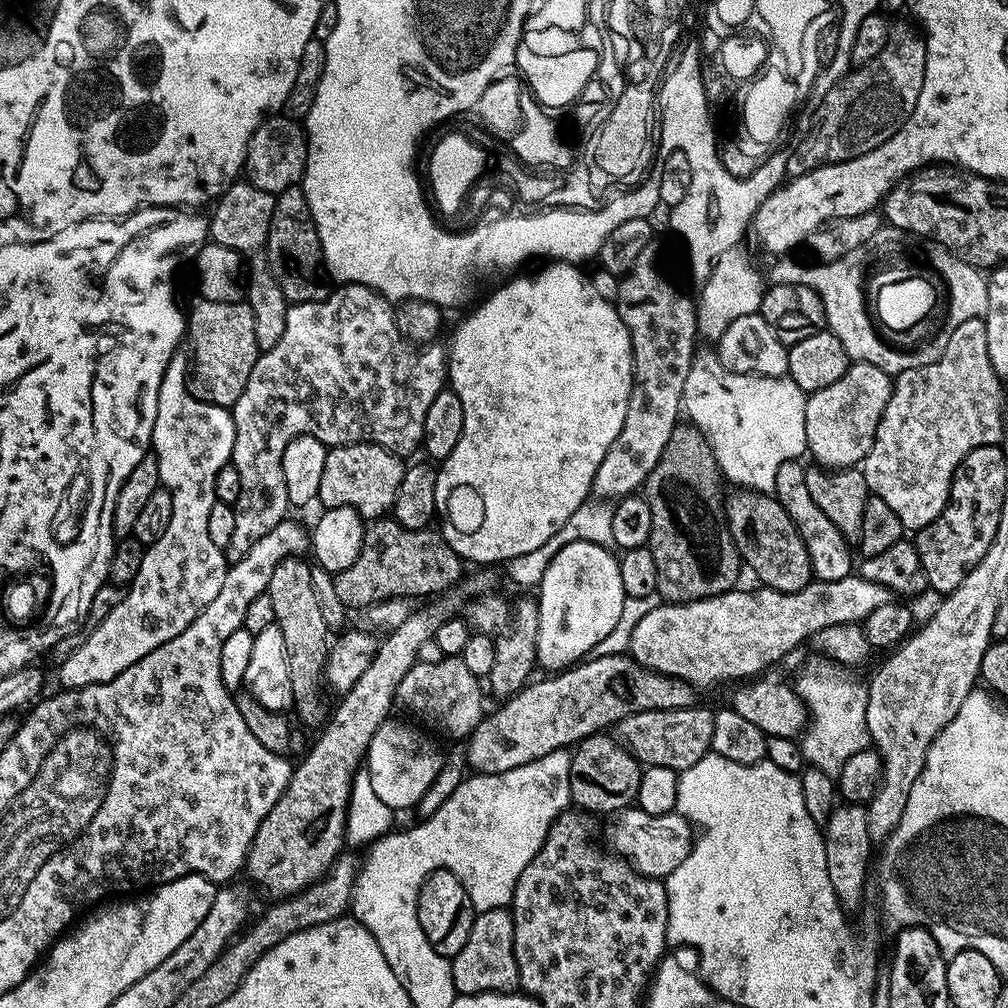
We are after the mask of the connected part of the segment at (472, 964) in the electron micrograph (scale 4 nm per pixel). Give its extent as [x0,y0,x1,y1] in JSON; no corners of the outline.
[451,908,520,996]

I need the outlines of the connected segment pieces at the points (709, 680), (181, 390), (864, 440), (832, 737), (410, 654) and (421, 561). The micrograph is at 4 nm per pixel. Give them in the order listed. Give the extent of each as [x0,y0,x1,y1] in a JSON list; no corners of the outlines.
[[628,574,894,690],[59,350,235,689],[806,363,893,470],[794,668,870,777],[246,608,446,898],[334,518,462,610]]

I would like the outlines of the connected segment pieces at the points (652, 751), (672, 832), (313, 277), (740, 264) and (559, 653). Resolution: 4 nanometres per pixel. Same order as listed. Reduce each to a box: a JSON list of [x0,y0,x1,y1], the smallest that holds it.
[[614,707,714,774],[608,806,694,878],[266,187,334,305],[696,246,766,342],[536,540,626,674]]

